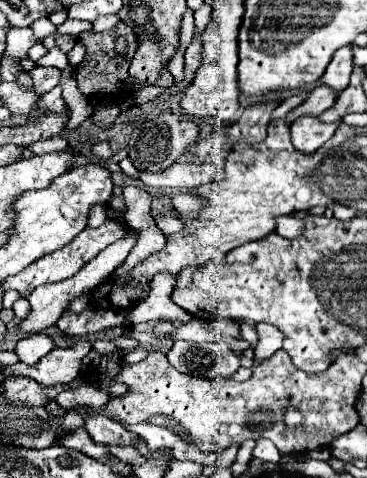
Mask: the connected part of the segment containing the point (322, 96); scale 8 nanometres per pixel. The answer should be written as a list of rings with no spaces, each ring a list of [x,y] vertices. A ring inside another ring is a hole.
[[[318,84],[316,88],[312,88],[312,92],[308,94],[308,98],[292,110],[292,114],[286,118],[288,126],[298,120],[302,114],[310,114],[310,116],[320,116],[324,110],[328,110],[330,106],[334,106],[338,96],[334,96],[334,92],[330,92],[330,88],[324,88],[322,84]]]

